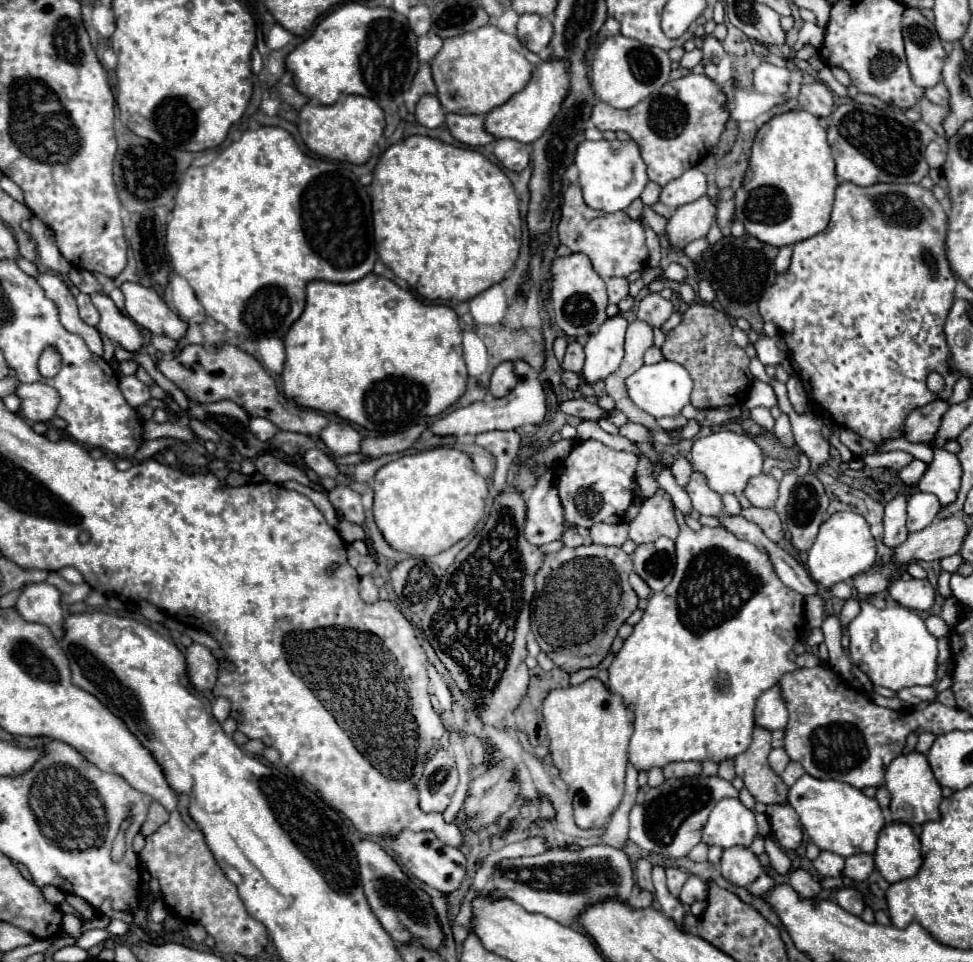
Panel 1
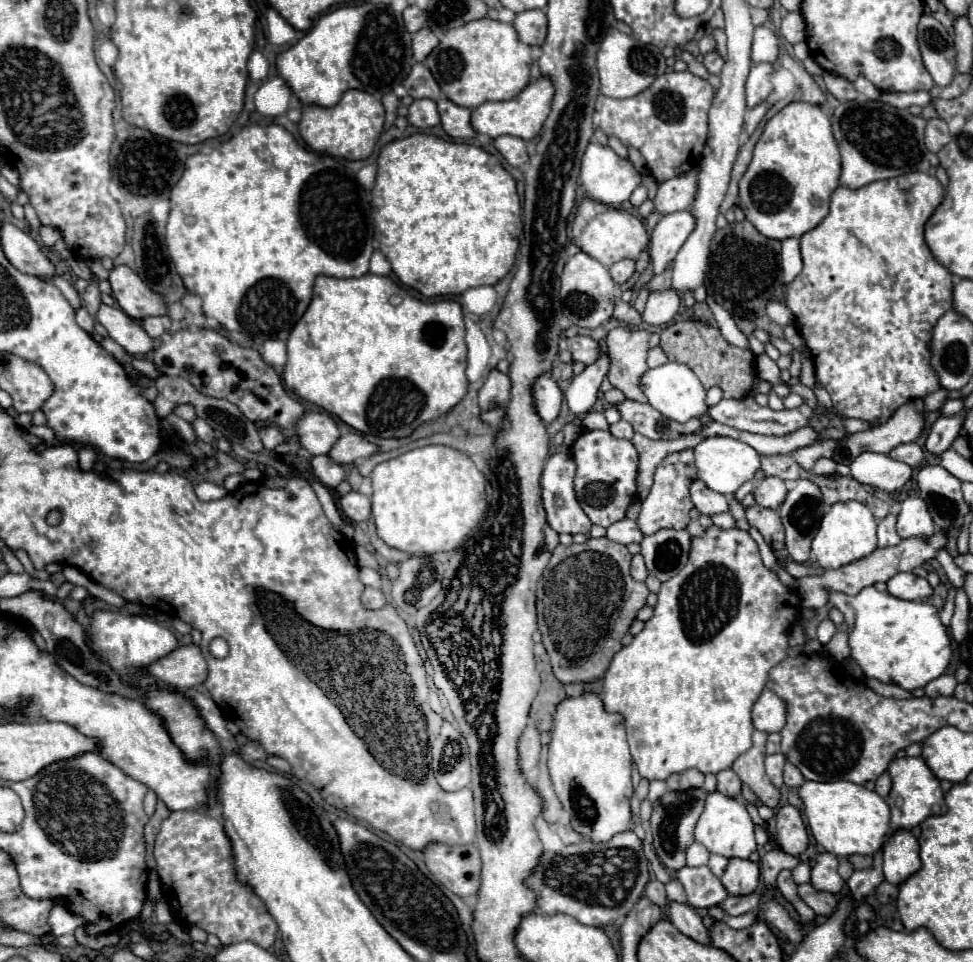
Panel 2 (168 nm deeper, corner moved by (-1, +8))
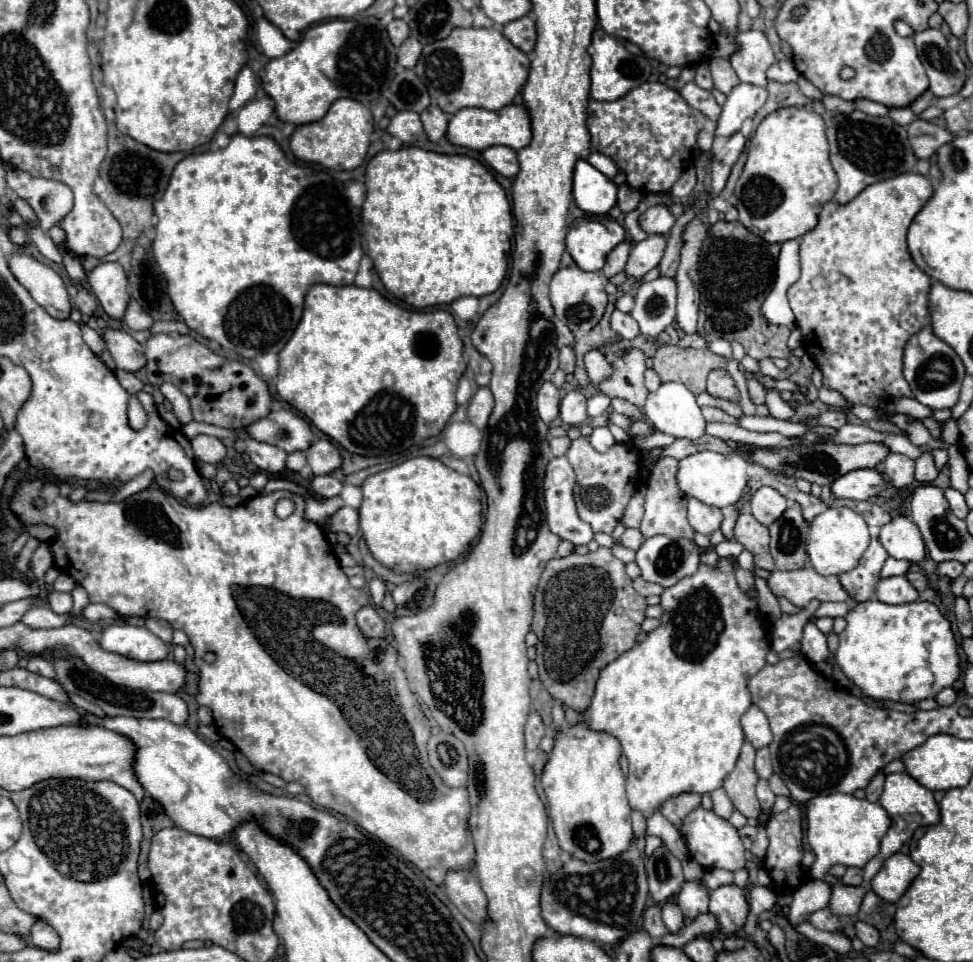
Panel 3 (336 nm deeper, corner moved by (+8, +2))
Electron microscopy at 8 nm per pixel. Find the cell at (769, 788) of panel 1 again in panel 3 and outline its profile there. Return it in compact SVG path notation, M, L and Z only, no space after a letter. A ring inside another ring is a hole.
M745 743L735 769L725 777L725 783L723 783L723 789L727 791L731 803L747 819L751 817L757 819L761 813L761 805L755 797L755 785L759 779L753 767L753 759L755 759L755 749L753 745Z

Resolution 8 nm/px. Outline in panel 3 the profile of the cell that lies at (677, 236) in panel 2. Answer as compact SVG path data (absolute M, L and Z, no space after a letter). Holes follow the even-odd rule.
M649 235L645 241L637 243L635 249L629 253L629 261L625 265L627 277L633 277L637 281L643 279L663 257L667 239L663 235Z

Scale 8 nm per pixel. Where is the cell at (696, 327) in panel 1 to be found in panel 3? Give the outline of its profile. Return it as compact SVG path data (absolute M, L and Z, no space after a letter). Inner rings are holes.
M663 345L653 357L653 369L661 381L683 383L693 395L705 391L705 379L709 371L727 367L727 359L715 355L709 347L705 349L685 349Z

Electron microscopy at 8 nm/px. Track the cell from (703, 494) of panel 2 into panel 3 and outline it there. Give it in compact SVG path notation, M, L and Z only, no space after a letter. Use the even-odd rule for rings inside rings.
M689 499L687 509L689 509L689 523L697 533L711 535L721 527L721 521L723 521L721 509L709 507L697 499Z

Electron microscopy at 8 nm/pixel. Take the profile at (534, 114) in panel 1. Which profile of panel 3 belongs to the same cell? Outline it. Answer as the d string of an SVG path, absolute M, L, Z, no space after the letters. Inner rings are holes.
M507 105L501 111L467 107L451 115L449 127L447 127L447 141L451 145L467 147L473 151L485 151L487 147L493 147L493 145L505 145L519 151L531 141L531 121L525 105Z

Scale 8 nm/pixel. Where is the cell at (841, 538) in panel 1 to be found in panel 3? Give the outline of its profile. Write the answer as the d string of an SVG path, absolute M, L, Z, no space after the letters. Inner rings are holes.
M829 507L821 515L817 515L809 527L807 553L813 569L821 575L841 575L845 571L851 571L859 563L867 547L869 547L867 523L859 513L855 513L849 507Z

